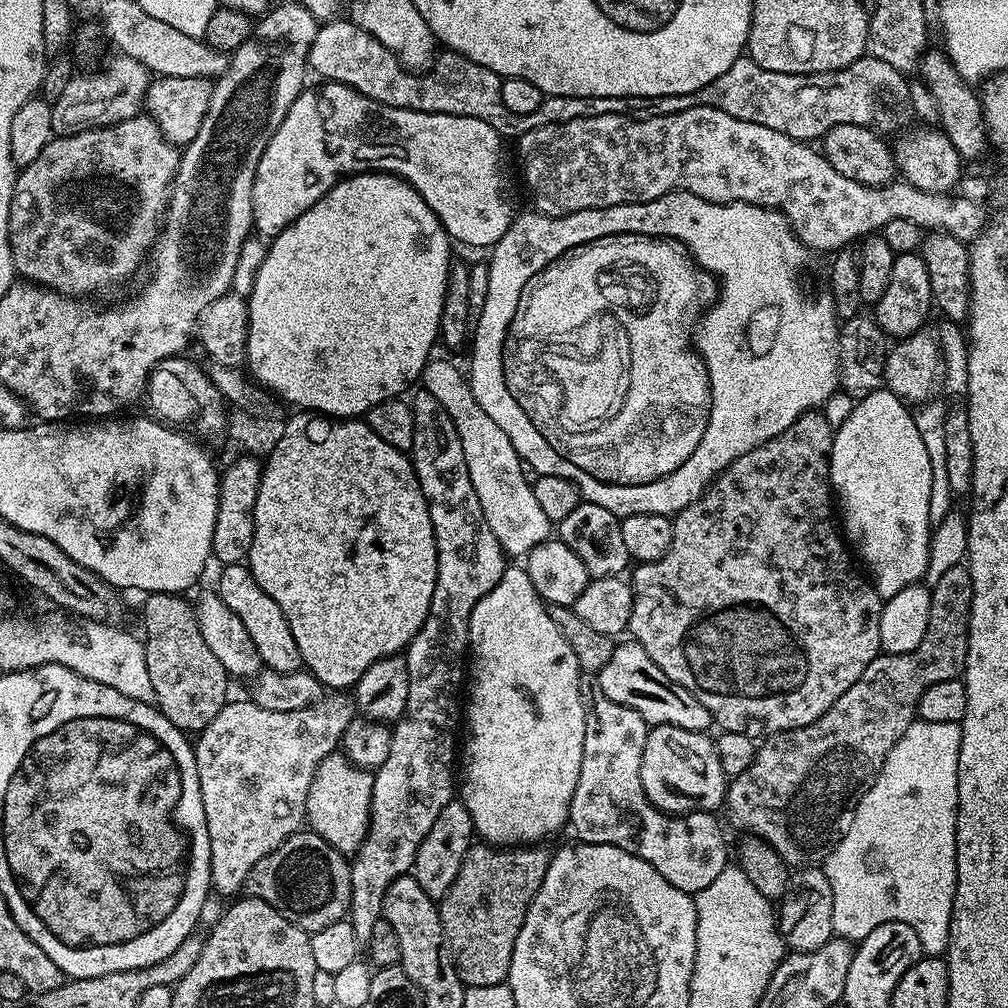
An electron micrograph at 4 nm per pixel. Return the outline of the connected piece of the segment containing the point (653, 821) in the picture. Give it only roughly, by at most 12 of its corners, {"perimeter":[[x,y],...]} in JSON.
{"perimeter":[[580,678],[570,828],[695,894],[729,867],[710,812],[642,790],[650,725]]}

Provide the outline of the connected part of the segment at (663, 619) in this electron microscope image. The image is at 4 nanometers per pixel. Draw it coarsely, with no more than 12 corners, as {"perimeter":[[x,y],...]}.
{"perimeter":[[820,410],[630,572],[628,632],[726,732],[882,652]]}

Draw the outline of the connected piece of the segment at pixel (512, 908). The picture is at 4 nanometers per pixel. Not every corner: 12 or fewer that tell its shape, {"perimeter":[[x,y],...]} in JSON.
{"perimeter":[[473,843],[438,907],[460,981],[507,981],[549,849]]}

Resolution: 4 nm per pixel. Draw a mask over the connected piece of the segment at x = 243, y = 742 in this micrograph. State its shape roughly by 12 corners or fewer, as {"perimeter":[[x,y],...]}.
{"perimeter":[[353,697],[218,710],[194,740],[212,888],[305,827]]}

